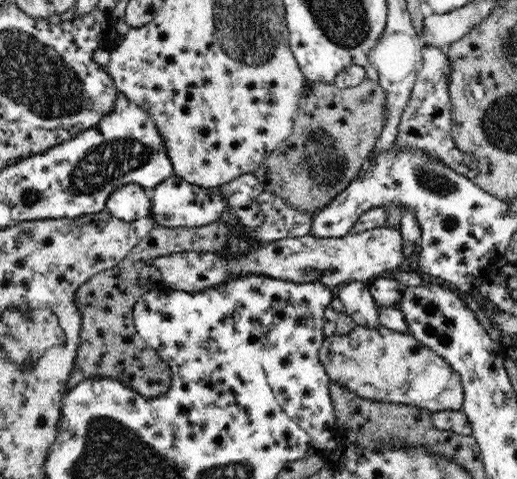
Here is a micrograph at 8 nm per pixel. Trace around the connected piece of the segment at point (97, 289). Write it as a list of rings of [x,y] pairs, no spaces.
[[[221,220],[198,228],[156,225],[116,266],[95,274],[79,286],[75,305],[81,312],[82,324],[75,364],[83,372],[83,378],[111,378],[146,398],[164,394],[170,386],[170,374],[162,372],[166,368],[166,362],[160,360],[159,353],[137,333],[132,316],[136,301],[155,290],[156,282],[163,280],[161,272],[149,265],[148,261],[180,252],[218,253],[231,236],[231,226]]]

